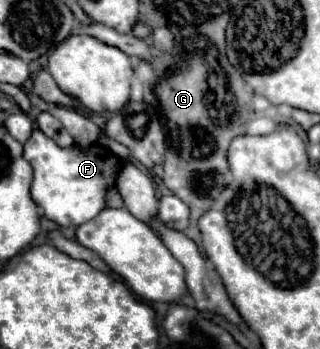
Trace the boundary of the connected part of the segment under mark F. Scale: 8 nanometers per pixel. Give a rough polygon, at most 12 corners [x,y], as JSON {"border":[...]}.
{"border":[[24,143],[32,199],[60,227],[106,207],[120,171],[100,145]]}

